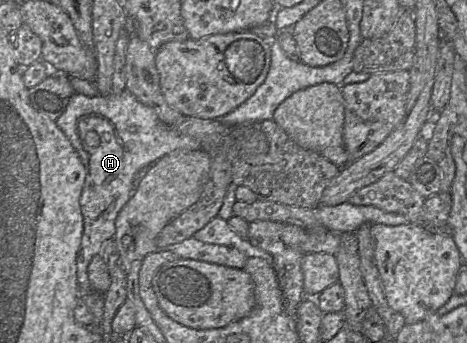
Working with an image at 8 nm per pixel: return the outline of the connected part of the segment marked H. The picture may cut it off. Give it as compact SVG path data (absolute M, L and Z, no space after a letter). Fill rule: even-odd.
M128 89L105 96L75 93L56 119L56 124L78 152L85 167L80 197L83 233L76 265L78 284L91 288L88 265L100 253L104 242L114 238L116 218L134 192L135 177L164 155L199 149L200 142L176 135L175 129L164 123L151 105L139 101Z

